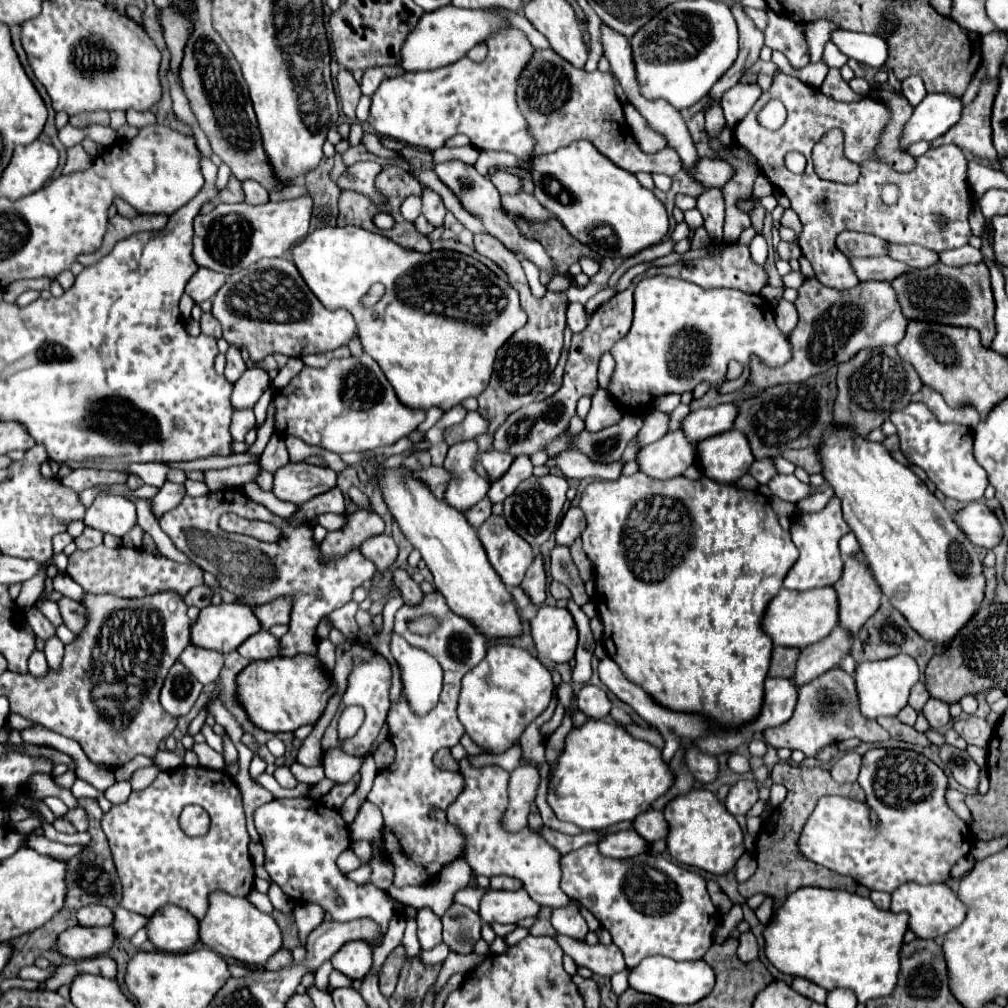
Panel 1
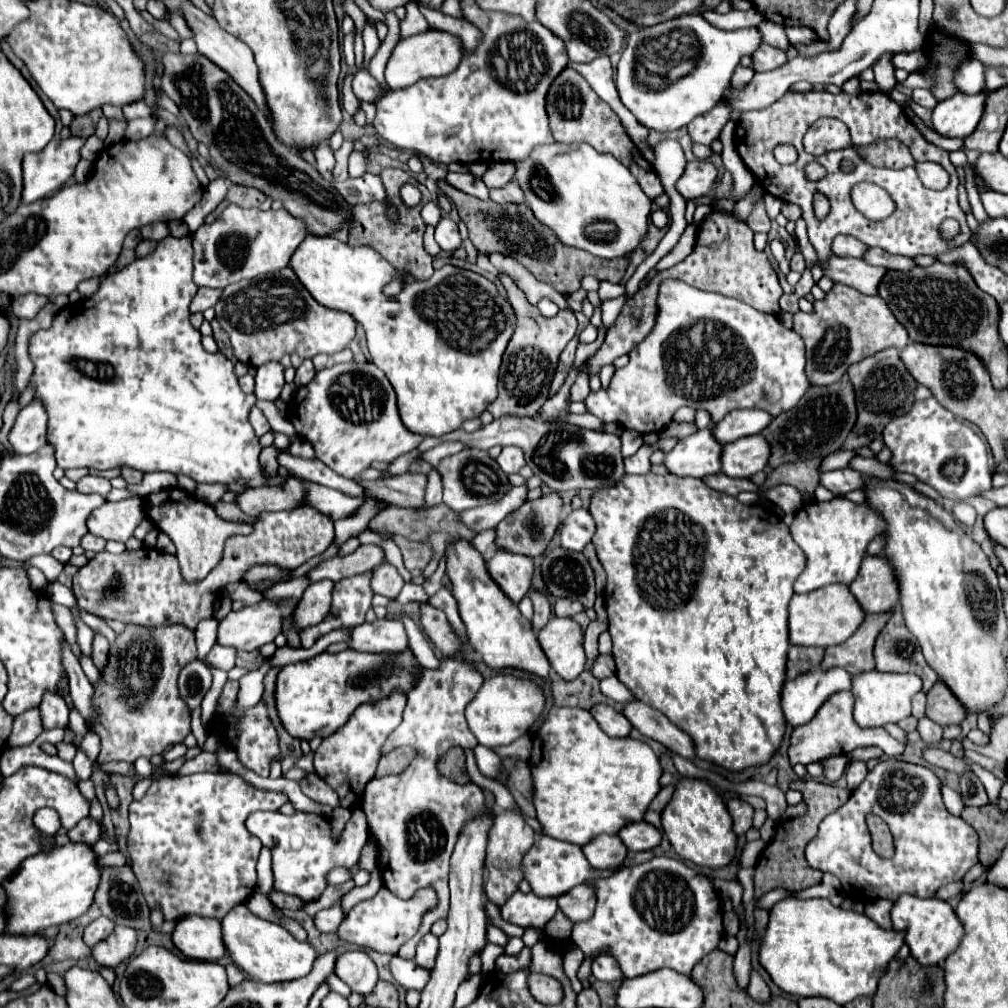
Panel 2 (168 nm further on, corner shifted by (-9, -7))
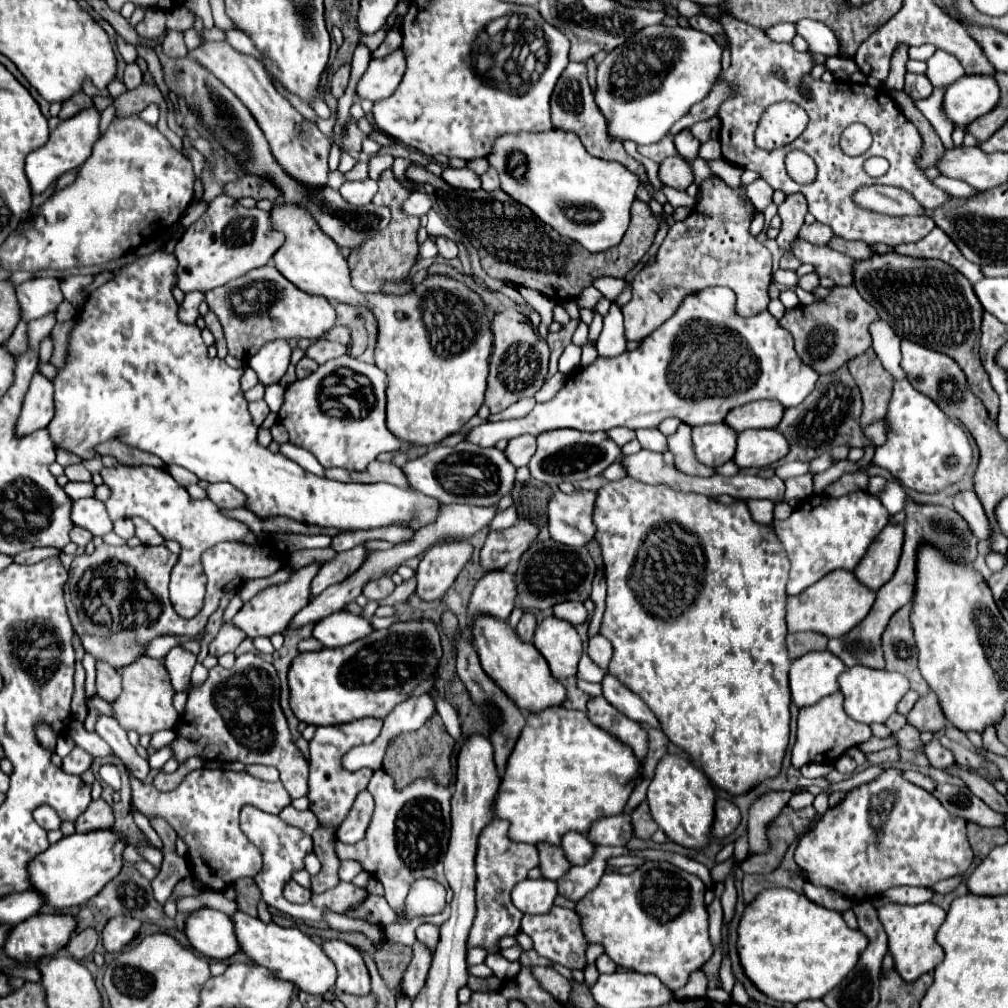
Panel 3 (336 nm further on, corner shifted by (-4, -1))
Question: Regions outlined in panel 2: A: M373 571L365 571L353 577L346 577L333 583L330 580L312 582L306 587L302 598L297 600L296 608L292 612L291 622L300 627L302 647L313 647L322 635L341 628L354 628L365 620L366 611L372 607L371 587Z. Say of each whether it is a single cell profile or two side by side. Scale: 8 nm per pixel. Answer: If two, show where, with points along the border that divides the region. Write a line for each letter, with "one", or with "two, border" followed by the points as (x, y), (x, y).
A: two, border (335, 584), (330, 593), (329, 611), (316, 624), (306, 626), (301, 630)

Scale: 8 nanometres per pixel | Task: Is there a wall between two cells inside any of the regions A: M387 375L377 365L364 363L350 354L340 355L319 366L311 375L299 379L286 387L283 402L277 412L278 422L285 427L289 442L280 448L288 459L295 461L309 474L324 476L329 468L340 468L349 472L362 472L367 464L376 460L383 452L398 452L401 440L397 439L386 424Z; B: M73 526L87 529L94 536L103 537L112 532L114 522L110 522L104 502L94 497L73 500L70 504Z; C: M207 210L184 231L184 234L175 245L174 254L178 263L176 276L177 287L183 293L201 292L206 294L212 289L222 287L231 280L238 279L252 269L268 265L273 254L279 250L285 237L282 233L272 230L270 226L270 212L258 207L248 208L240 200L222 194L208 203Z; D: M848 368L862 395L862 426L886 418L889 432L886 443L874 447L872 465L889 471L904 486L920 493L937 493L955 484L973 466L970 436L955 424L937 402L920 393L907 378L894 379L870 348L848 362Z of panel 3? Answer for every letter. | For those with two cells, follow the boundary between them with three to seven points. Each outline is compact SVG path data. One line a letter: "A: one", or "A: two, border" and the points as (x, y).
A: two, border (289, 442), (306, 448), (325, 470)
B: one
C: one
D: two, border (895, 379), (889, 397), (886, 417)

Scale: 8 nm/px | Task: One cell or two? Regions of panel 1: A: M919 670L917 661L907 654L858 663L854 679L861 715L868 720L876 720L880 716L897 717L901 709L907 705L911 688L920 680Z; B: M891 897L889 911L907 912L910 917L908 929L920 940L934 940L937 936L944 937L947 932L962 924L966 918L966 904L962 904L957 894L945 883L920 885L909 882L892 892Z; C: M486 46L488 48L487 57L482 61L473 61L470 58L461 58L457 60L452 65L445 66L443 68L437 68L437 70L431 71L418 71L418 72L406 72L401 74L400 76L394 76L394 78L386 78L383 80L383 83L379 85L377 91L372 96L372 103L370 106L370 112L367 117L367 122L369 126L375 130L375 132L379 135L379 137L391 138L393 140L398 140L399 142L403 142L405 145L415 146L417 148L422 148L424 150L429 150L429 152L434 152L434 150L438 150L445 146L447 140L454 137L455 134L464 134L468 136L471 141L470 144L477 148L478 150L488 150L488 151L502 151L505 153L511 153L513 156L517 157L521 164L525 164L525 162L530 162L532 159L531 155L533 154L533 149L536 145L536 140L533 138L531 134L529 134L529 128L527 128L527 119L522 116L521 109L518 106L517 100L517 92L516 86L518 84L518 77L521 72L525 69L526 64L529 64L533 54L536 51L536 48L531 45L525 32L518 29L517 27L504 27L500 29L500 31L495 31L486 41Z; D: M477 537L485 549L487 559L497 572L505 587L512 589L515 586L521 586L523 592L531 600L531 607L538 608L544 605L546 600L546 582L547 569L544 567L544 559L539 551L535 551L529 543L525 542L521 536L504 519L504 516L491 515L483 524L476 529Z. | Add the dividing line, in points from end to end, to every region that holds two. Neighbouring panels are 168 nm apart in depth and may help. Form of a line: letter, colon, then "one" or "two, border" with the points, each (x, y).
A: one
B: one
C: one
D: two, border (535, 551), (527, 568), (520, 585)

